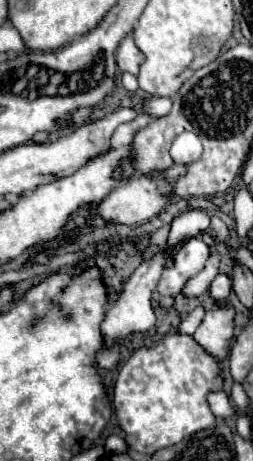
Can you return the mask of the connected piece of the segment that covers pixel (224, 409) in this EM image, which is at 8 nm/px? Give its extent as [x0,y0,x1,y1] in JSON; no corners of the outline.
[208,392,236,418]

